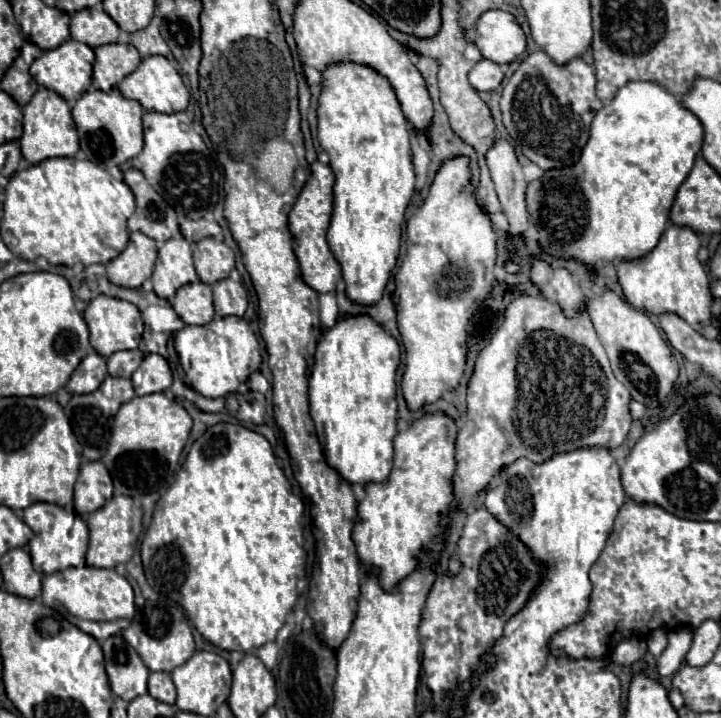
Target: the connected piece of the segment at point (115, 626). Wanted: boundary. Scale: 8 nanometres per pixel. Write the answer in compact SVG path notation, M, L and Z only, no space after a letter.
M80 566L48 574L42 578L42 602L58 610L64 618L76 624L82 632L92 634L96 640L106 640L112 634L128 628L136 614L130 582L112 568Z

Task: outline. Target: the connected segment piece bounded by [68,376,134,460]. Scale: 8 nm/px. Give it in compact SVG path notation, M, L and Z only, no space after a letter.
M106 376L106 380L100 384L98 390L94 390L90 394L80 394L80 396L70 398L70 402L68 402L70 426L72 426L78 442L82 444L84 458L100 460L106 454L114 414L120 408L120 404L124 404L124 402L128 402L132 398L134 398L132 382L128 378L114 378L114 376Z

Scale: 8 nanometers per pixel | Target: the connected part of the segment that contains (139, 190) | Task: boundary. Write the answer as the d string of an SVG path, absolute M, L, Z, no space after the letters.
M126 170L124 182L136 196L136 212L128 218L128 230L140 230L156 242L166 242L178 230L176 212L148 184L140 170Z

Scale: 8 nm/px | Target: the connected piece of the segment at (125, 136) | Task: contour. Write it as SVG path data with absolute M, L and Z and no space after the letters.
M112 88L110 92L84 92L72 108L72 116L80 136L80 150L86 154L90 162L96 162L102 168L120 166L126 160L138 156L142 150L142 114L142 104L124 98L118 88Z

